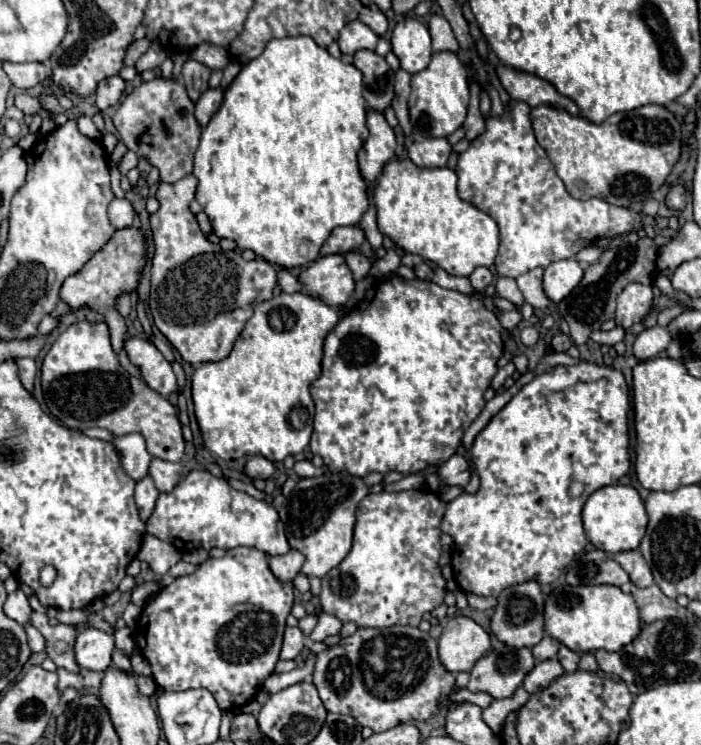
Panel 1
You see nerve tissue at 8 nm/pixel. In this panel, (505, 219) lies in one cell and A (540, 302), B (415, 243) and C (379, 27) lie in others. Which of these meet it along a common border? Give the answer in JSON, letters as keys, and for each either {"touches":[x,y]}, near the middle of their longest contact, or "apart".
{"A":{"touches":[529,270]},"B":{"touches":[479,210]},"C":"apart"}

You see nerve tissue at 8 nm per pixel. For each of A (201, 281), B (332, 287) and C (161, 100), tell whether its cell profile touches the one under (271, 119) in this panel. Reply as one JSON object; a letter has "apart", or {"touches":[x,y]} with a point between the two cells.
{"A":{"touches":[196,184]},"B":{"touches":[309,263]},"C":{"touches":[195,150]}}

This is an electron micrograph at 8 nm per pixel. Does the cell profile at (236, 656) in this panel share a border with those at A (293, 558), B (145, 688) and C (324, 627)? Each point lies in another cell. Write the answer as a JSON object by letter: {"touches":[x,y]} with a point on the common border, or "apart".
{"A":{"touches":[275,575]},"B":{"touches":[154,681]},"C":"apart"}

